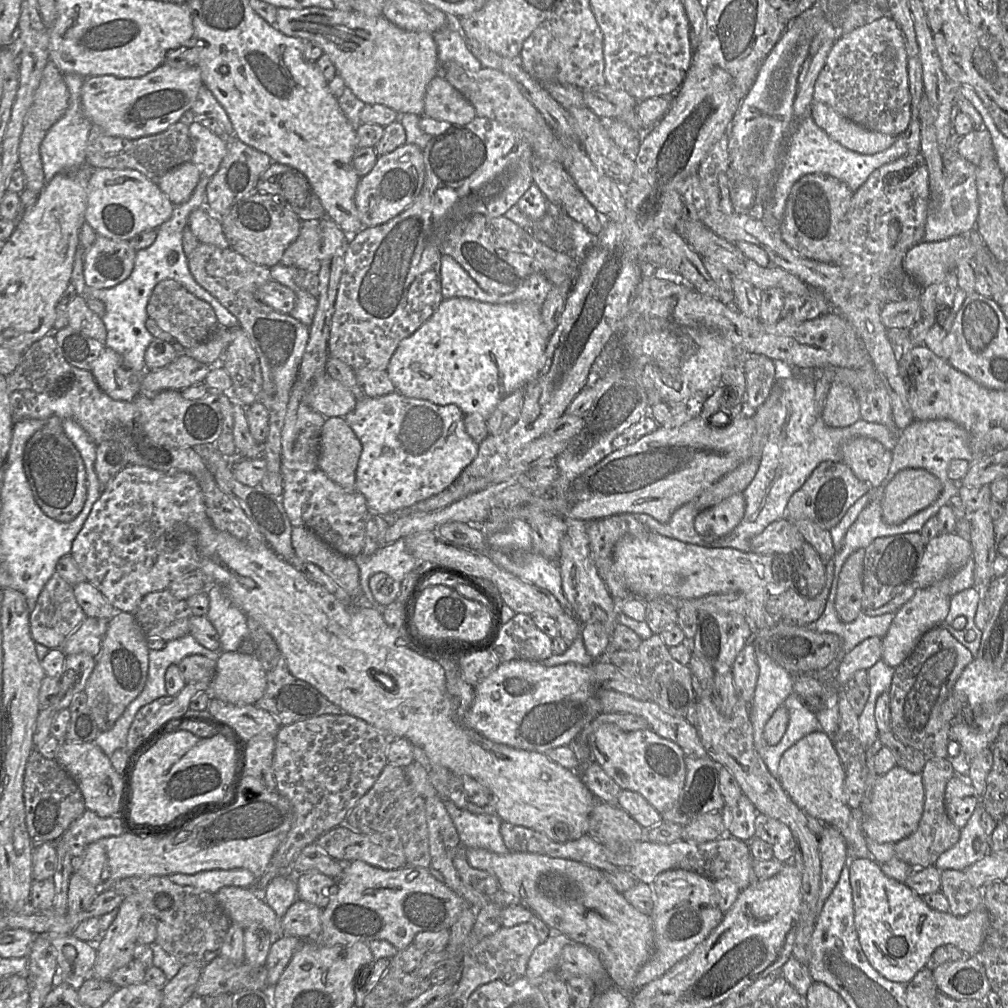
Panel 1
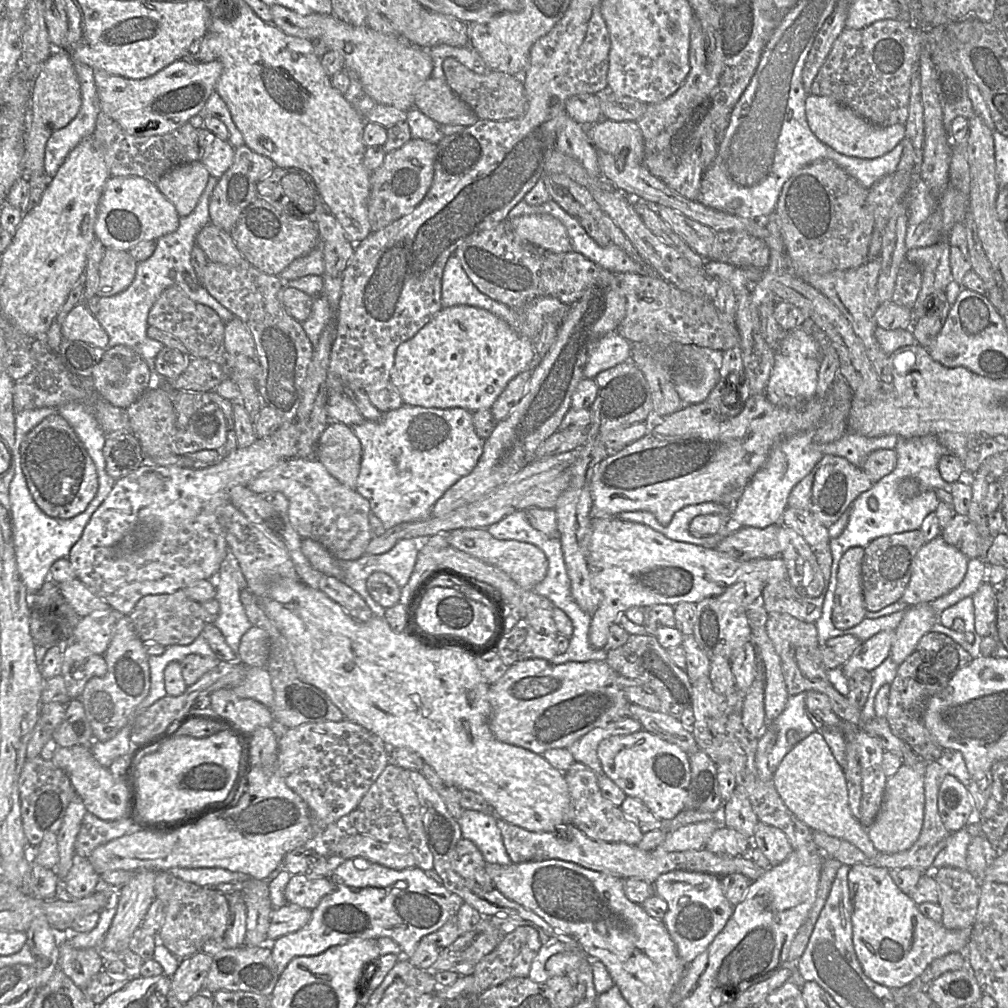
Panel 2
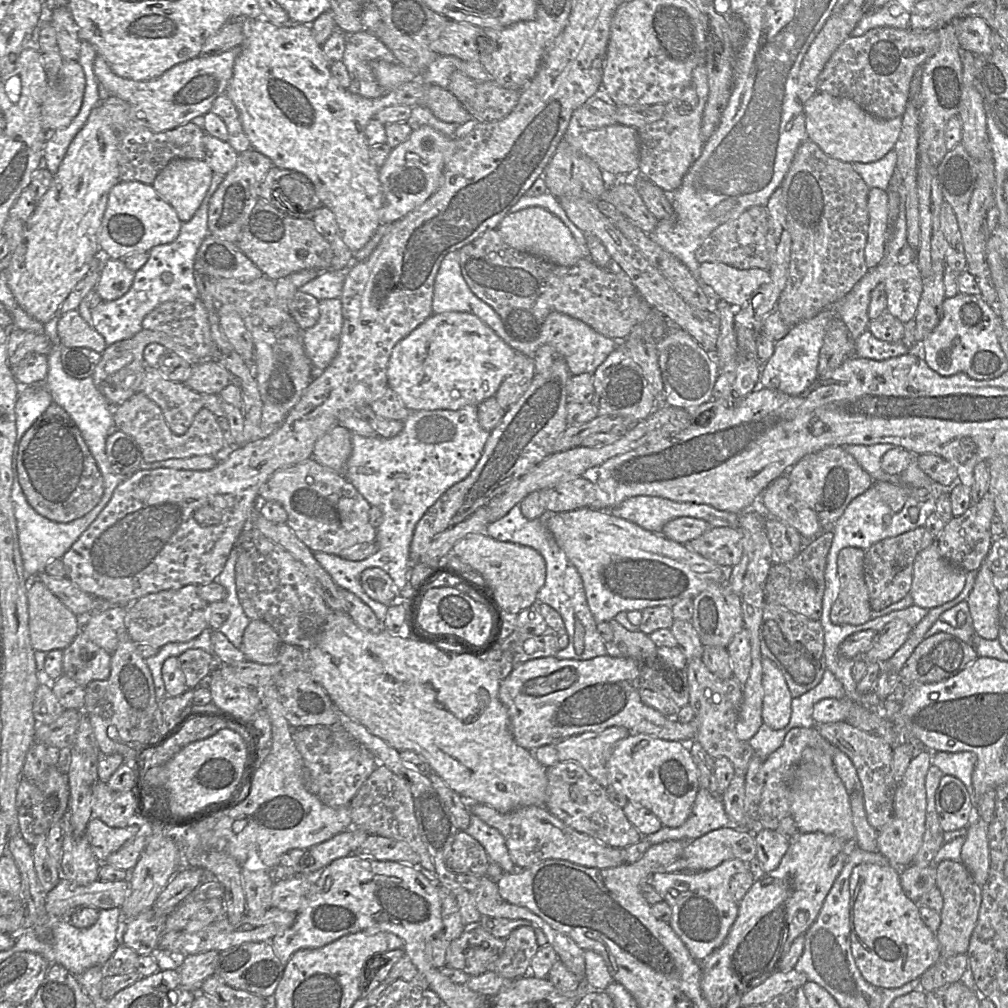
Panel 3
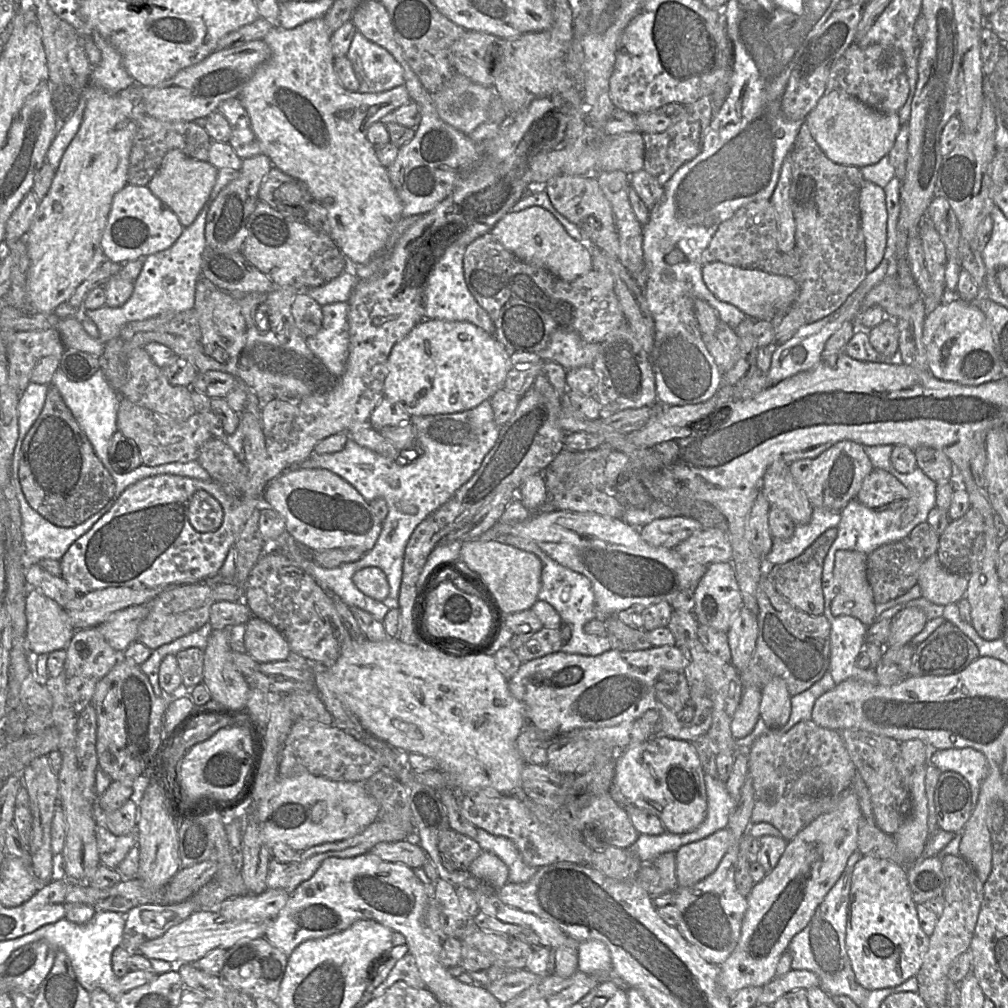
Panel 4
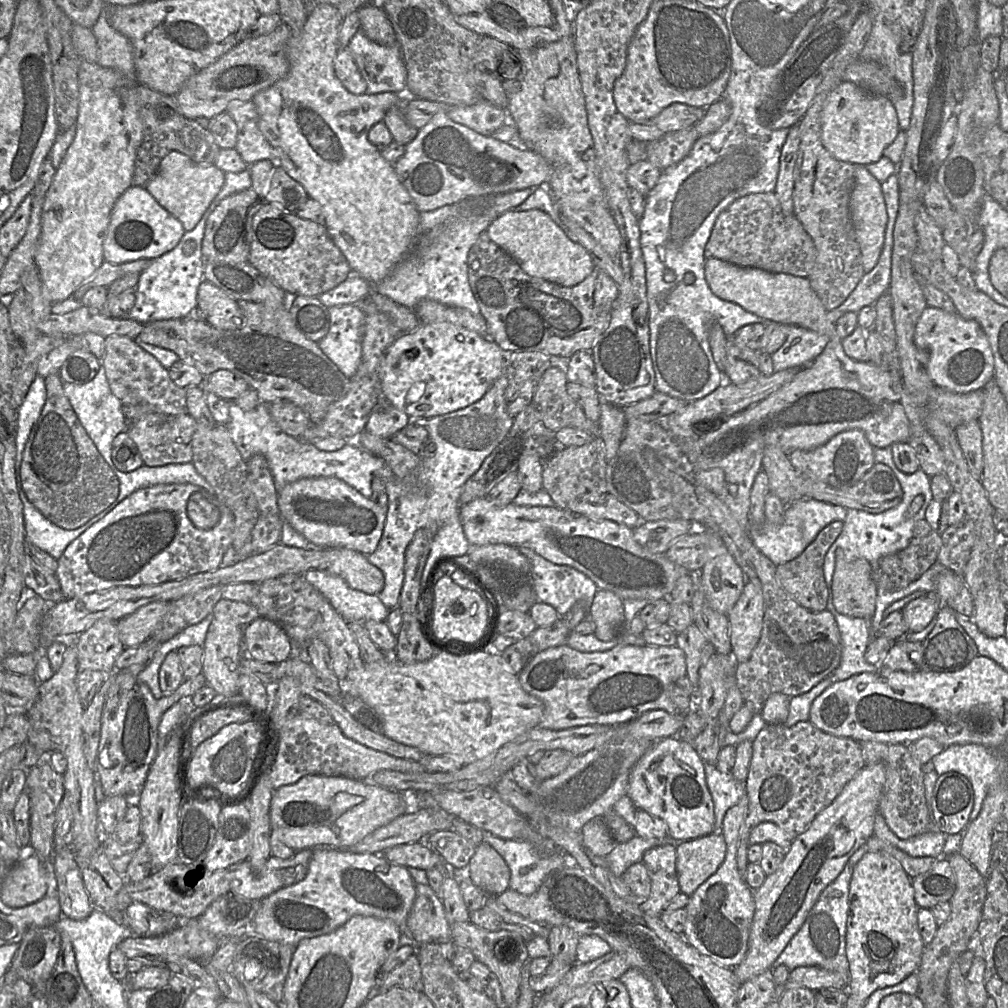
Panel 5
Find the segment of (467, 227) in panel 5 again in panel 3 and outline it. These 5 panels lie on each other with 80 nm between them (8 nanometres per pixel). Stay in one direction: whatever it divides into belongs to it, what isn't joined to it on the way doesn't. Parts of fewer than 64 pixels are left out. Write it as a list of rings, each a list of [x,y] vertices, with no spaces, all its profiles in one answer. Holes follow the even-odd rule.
[[[459,251],[449,252],[441,262],[434,282],[432,313],[470,313],[481,319],[500,338],[503,323],[495,310],[479,299],[463,278]]]

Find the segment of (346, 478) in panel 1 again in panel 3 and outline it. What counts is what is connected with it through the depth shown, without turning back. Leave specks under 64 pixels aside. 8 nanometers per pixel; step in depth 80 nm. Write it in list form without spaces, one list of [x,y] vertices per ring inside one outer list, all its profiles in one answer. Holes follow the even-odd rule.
[[[337,424],[315,444],[313,459],[335,472],[342,473],[352,452],[351,432]]]

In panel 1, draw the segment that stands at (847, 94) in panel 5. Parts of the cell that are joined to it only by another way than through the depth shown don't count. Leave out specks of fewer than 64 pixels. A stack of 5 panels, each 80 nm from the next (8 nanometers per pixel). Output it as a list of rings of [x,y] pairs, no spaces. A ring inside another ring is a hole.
[[[816,100],[811,104],[811,118],[832,139],[860,154],[871,155],[884,151],[897,138],[897,136],[864,128]]]

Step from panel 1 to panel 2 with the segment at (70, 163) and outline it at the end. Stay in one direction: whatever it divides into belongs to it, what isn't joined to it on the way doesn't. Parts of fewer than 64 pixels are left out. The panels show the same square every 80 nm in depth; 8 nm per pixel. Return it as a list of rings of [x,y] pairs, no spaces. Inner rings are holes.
[[[74,62],[74,67],[80,82],[82,103],[76,117],[65,127],[55,131],[46,143],[44,167],[50,178],[57,173],[74,147],[83,139],[92,137],[101,111],[93,68],[81,62]]]

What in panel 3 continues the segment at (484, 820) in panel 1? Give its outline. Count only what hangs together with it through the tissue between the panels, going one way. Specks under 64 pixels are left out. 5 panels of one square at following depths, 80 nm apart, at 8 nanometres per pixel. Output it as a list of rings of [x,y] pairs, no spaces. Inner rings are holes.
[[[470,814],[470,824],[465,832],[480,843],[490,862],[498,864],[504,872],[515,871],[516,867],[510,858],[505,839],[497,829]]]

